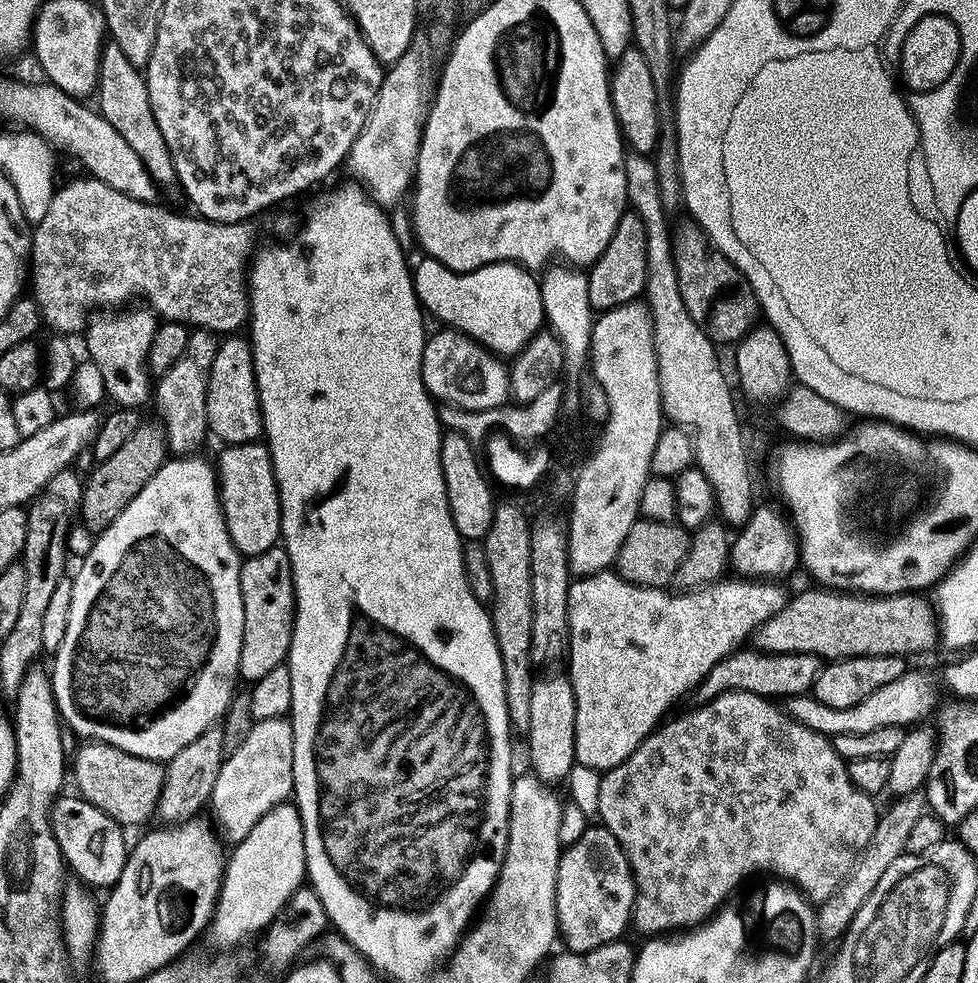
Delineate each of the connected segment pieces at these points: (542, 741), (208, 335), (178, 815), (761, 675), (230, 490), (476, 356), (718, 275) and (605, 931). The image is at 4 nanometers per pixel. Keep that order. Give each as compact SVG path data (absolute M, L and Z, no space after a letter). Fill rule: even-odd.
M548 668L533 679L530 696L530 730L526 734L533 775L547 784L565 781L575 765L574 719L577 709L568 673L563 668Z
M196 328L193 329L187 338L187 344L186 344L186 350L183 351L182 355L179 356L178 361L174 362L174 365L171 366L170 370L161 373L161 376L159 377L159 384L156 388L156 394L158 396L158 406L162 413L164 414L170 414L170 422L168 421L168 444L169 449L171 451L174 451L177 455L189 455L190 453L193 453L195 451L194 448L198 445L200 445L204 438L208 436L208 419L206 418L206 386L209 385L209 371L213 368L213 362L214 362L214 356L217 354L217 346L219 344L220 338L219 335L215 335L215 331L212 331L208 328Z
M220 726L207 728L190 746L182 746L178 754L167 761L164 771L164 789L156 807L156 816L165 825L179 824L181 820L191 820L200 807L207 805L212 798L214 782L218 782L218 770L224 765L224 731Z
M734 651L715 664L710 670L710 674L706 674L704 681L694 689L694 696L697 696L697 701L712 700L715 696L721 696L723 692L753 692L769 698L803 696L811 693L812 684L818 678L822 667L821 657L810 654L744 651Z
M267 443L229 444L219 450L220 457L215 457L214 467L218 477L220 510L237 552L241 557L247 558L277 547L280 540L280 495L274 478L272 452L268 449Z
M444 328L423 343L420 372L429 395L470 411L499 408L510 400L508 391L509 365L483 345L452 328Z
M695 222L675 225L671 233L673 262L676 264L678 290L690 318L717 345L735 345L757 323L762 309L756 294L743 274L716 251L704 229Z
M588 826L581 837L572 844L567 845L561 851L560 854L560 865L558 866L558 882L556 883L556 922L558 925L559 935L562 940L565 940L567 951L569 952L589 952L594 950L598 946L608 944L611 940L619 940L625 934L624 927L629 927L632 919L632 904L636 900L636 883L632 881L632 867L628 865L628 859L626 854L622 850L622 846L618 846L618 842L614 838L614 834L610 834L610 830L603 826Z

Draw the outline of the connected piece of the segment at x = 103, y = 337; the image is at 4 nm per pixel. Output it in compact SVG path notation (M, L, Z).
M124 306L119 310L104 310L93 315L82 333L84 344L88 347L87 359L93 360L98 370L102 370L102 378L106 378L108 396L116 399L116 402L123 401L120 399L124 396L124 388L120 382L147 380L149 376L148 351L158 327L158 317L151 308L132 307L136 306Z

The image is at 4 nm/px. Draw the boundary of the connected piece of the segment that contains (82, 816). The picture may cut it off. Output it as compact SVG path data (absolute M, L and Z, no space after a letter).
M71 795L57 799L52 809L54 838L62 850L67 867L76 871L76 876L80 879L77 881L93 889L111 889L118 882L130 851L129 841L124 841L125 829L117 820L110 818L110 814L98 810L98 806L79 795Z

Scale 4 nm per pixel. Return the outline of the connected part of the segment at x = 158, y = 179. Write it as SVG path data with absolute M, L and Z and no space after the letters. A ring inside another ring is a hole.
M107 41L100 52L99 78L97 80L96 99L98 110L106 118L114 130L117 130L129 143L142 164L150 174L153 182L161 189L170 188L177 183L173 159L170 158L169 147L154 119L150 107L149 88L145 84L143 73L126 58L116 43Z

